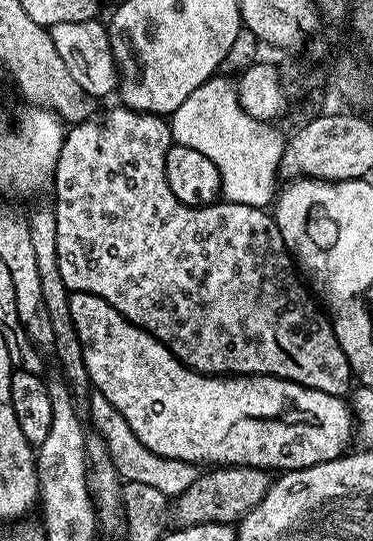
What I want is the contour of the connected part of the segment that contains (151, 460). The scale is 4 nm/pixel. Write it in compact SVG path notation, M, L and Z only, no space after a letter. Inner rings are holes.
M92 393L89 399L89 411L91 410L91 424L89 426L101 440L105 440L105 448L109 448L109 456L113 460L113 468L117 468L120 479L123 482L136 482L137 484L149 484L157 488L157 492L166 494L168 499L174 500L178 494L185 492L193 480L197 480L201 470L194 462L177 460L169 456L157 456L157 452L149 452L141 440L137 440L133 428L125 424L125 416L105 400L101 393Z

